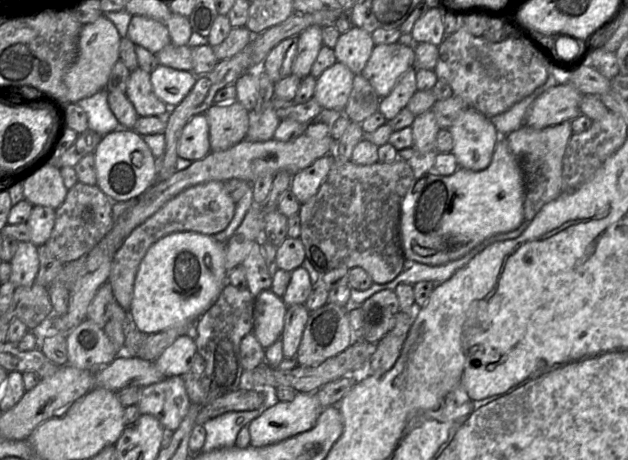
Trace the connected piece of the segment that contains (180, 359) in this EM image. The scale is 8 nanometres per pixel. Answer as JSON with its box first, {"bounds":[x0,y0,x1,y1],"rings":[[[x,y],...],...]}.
{"bounds":[155,334,196,378],"rings":[[[184,334],[163,351],[155,365],[167,378],[180,377],[191,374],[190,369],[196,354],[196,344],[192,335]]]}

